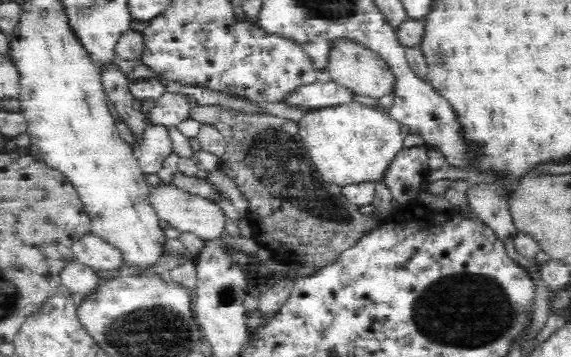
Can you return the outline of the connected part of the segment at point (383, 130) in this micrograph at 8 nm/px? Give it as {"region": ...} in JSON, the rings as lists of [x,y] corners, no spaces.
{"region":[[[346,102],[318,108],[308,112],[298,120],[299,135],[304,141],[307,153],[324,181],[342,188],[350,184],[361,184],[381,180],[399,150],[404,148],[404,135],[400,131],[399,122],[393,120],[388,112],[382,113],[370,106],[356,102]]]}

